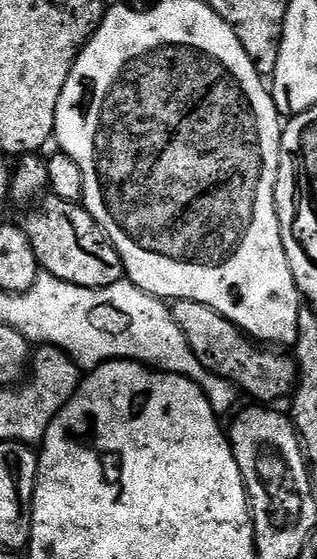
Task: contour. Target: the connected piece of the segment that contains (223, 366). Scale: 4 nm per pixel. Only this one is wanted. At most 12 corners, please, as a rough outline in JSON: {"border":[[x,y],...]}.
{"border":[[198,300],[171,303],[198,364],[276,404],[296,363]]}

